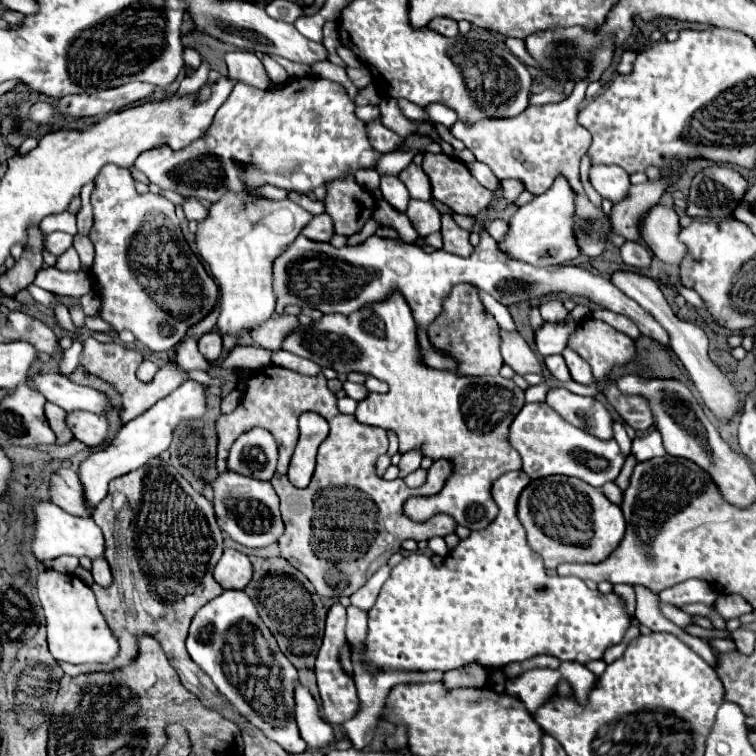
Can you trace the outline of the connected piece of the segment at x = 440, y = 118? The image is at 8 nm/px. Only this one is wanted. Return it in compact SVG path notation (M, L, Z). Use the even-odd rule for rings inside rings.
M440 103L428 105L428 107L426 107L426 113L432 117L434 123L444 125L446 129L450 129L450 127L456 123L456 113L452 113L452 109L448 109L446 105L440 105Z

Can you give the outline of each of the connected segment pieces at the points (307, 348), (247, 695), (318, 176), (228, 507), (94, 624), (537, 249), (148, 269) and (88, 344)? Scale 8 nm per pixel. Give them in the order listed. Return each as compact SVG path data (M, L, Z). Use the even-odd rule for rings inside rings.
M392 293L392 295L386 297L384 301L378 301L376 305L364 305L364 307L360 307L358 311L350 313L348 317L334 313L334 315L322 315L322 319L318 319L316 323L310 323L308 327L302 327L302 325L300 325L300 327L294 329L290 335L286 335L286 339L282 341L282 349L284 349L284 351L290 351L290 353L294 353L294 355L298 355L298 357L304 357L304 359L314 361L314 363L318 363L322 369L332 367L336 373L360 371L360 373L374 375L374 377L386 381L386 383L390 385L390 391L388 391L386 395L368 395L364 401L360 401L354 414L356 419L358 419L360 423L376 425L376 427L382 427L382 429L386 429L386 431L396 433L398 443L400 443L400 449L398 449L400 453L408 453L408 451L418 449L424 457L430 457L430 459L432 459L432 457L446 457L446 459L450 459L450 463L452 463L452 473L450 473L450 477L446 479L444 489L435 496L410 497L406 503L404 503L403 507L406 516L410 517L410 519L414 519L414 521L426 521L426 519L432 517L434 513L448 513L450 517L456 519L458 525L464 525L464 527L468 527L468 529L482 529L482 527L488 527L488 525L494 521L494 517L496 517L496 503L494 503L492 497L490 497L492 481L496 481L496 477L500 477L500 473L504 473L504 471L522 469L520 455L518 455L516 449L512 449L512 447L508 445L508 441L506 441L506 439L508 439L508 429L510 429L512 419L514 419L514 417L518 415L518 411L524 407L524 391L522 391L512 379L504 379L502 375L494 375L494 377L458 377L458 375L452 373L452 371L438 371L438 369L428 369L426 365L422 365L420 355L418 355L418 339L416 339L414 317L412 317L412 311L410 311L410 307L408 307L408 303L406 303L406 299L404 299L404 295L400 295L400 293Z
M224 591L194 615L186 649L192 661L204 669L218 691L238 709L242 717L264 731L264 735L288 753L300 753L308 749L308 745L300 737L294 721L294 683L298 679L298 671L282 655L276 639L268 631L270 629L264 625L252 599L244 591ZM244 645L252 647L250 659L246 657Z
M294 77L278 91L236 83L230 97L216 111L204 137L180 151L168 147L146 151L136 159L136 167L150 179L150 183L160 185L162 189L172 189L180 195L198 199L202 197L210 203L218 201L224 191L240 191L244 187L260 187L266 183L286 191L310 193L344 173L356 173L362 169L362 155L372 153L366 137L366 123L354 115L354 107L354 101L338 83L320 77Z
M232 471L220 473L214 483L214 513L220 529L228 533L236 543L244 547L268 547L278 541L284 533L284 523L278 509L276 491L268 481L258 481L252 477L244 477Z
M42 569L36 579L36 591L46 615L48 649L56 661L68 663L104 663L116 657L118 641L108 629L92 589L84 585L72 573L58 573L54 569Z
M558 177L546 193L536 195L530 203L514 213L514 217L508 221L508 231L504 239L498 241L498 249L510 259L524 261L534 267L566 265L580 253L576 249L576 239L572 237L572 213L572 189L568 189L568 181L564 181L564 177Z
M106 165L96 177L96 189L92 191L92 209L94 225L90 229L90 241L96 249L96 255L90 271L96 281L102 283L100 317L114 325L116 331L130 329L134 337L152 351L174 349L174 345L186 335L186 331L200 323L206 315L210 315L218 303L218 285L184 241L174 205L162 195L140 195L134 189L134 179L128 169ZM158 215L164 215L164 225L158 225ZM156 231L164 231L164 237L156 237Z
M88 337L84 341L84 351L82 351L82 367L86 373L90 375L96 375L100 379L104 379L106 383L114 385L114 389L120 393L122 397L122 405L120 405L120 421L122 425L132 421L134 417L142 415L144 411L148 411L156 401L160 401L162 397L170 395L184 379L186 379L186 373L170 359L166 367L162 367L158 373L156 373L156 379L152 383L140 383L138 377L136 377L136 369L140 365L140 358L142 354L134 349L126 349L124 345L118 345L114 341L110 343L100 343L96 341L94 337Z

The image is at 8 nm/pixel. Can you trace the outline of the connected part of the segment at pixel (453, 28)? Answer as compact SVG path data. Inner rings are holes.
M436 17L436 19L432 19L430 25L428 25L428 29L436 31L436 33L440 33L440 35L444 35L444 37L456 37L456 35L458 35L458 25L456 25L456 21L448 21L446 17Z

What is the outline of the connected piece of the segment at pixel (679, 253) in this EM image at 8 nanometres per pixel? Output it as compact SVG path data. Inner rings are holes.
M654 205L640 221L640 237L650 247L650 251L664 263L678 265L686 253L684 245L678 241L680 223L672 207Z

